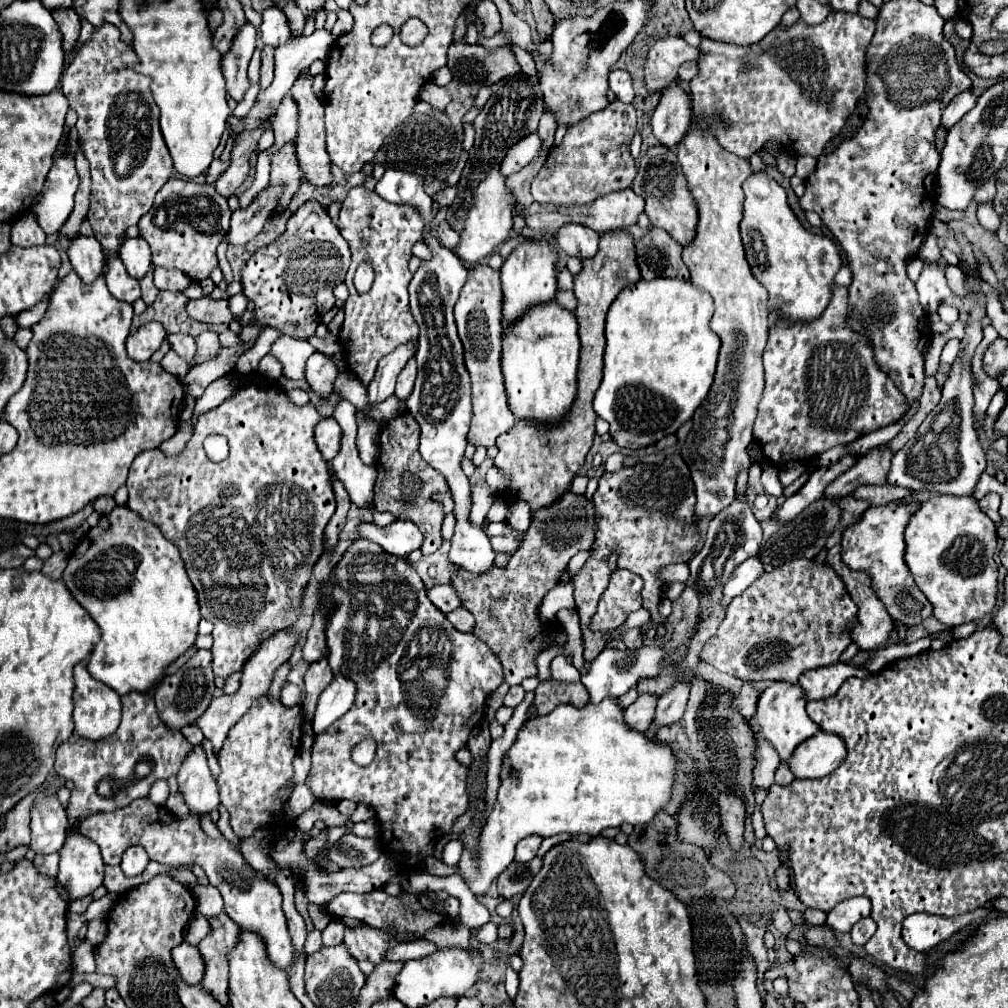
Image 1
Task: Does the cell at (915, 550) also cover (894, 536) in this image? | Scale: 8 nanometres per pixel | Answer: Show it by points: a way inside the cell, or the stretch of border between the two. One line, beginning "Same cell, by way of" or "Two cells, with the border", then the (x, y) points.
Two cells, with the border (914, 516), (911, 516), (905, 530), (906, 554), (903, 556), (914, 578)

